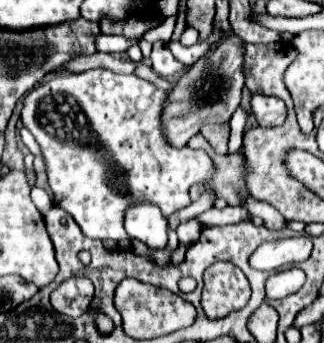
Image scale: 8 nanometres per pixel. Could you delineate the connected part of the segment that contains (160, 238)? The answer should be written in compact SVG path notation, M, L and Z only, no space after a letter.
M152 203L132 205L124 213L124 229L132 239L140 239L148 247L164 247L168 243L168 221Z

